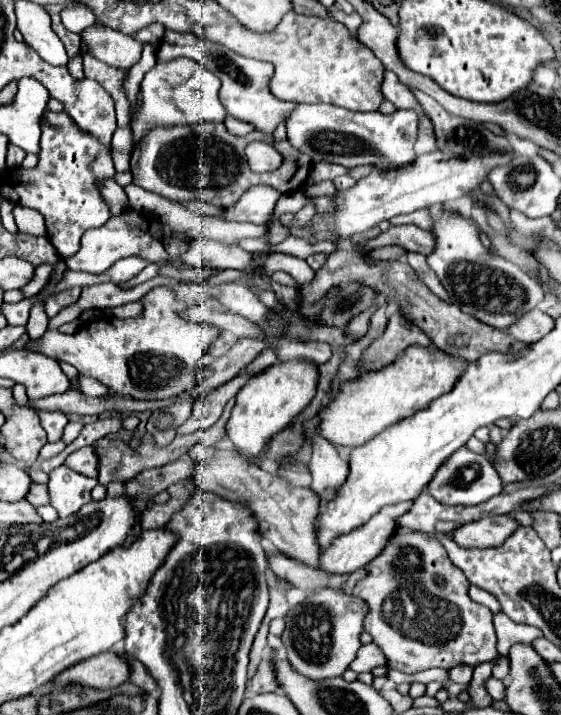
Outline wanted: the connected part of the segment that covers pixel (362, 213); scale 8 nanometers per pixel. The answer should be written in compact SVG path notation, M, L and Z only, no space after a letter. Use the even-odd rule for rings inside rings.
M419 119L418 138L414 151L416 152L414 164L398 168L398 170L390 170L390 172L372 170L370 176L366 176L364 180L358 180L352 190L338 192L336 216L324 218L318 214L314 218L312 232L322 236L324 240L334 242L334 234L350 238L352 234L370 230L372 226L384 220L390 220L396 214L408 214L418 208L440 206L440 204L447 204L447 208L459 210L462 215L471 217L473 200L469 196L470 192L480 188L480 182L488 178L488 172L492 168L500 164L508 164L508 160L512 160L512 156L508 154L484 156L484 158L478 158L478 156L450 158L444 152L436 150L435 140L426 133L421 119Z

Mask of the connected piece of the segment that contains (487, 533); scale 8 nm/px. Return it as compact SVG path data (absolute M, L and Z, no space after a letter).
M508 514L486 516L456 528L452 532L452 538L460 548L490 548L496 544L504 544L504 540L516 528L518 524Z

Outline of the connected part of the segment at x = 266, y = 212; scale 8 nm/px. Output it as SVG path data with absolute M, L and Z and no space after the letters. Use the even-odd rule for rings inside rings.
M256 186L250 188L238 204L226 210L224 218L226 220L236 220L236 222L252 222L252 224L266 224L270 222L276 202L280 198L280 192L270 188L270 186Z

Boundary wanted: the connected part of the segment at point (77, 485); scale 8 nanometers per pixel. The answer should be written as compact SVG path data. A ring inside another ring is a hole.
M58 466L50 472L50 480L46 484L50 506L56 508L58 518L68 518L70 514L76 514L84 504L90 502L90 490L96 484L98 480L80 476L70 468Z

